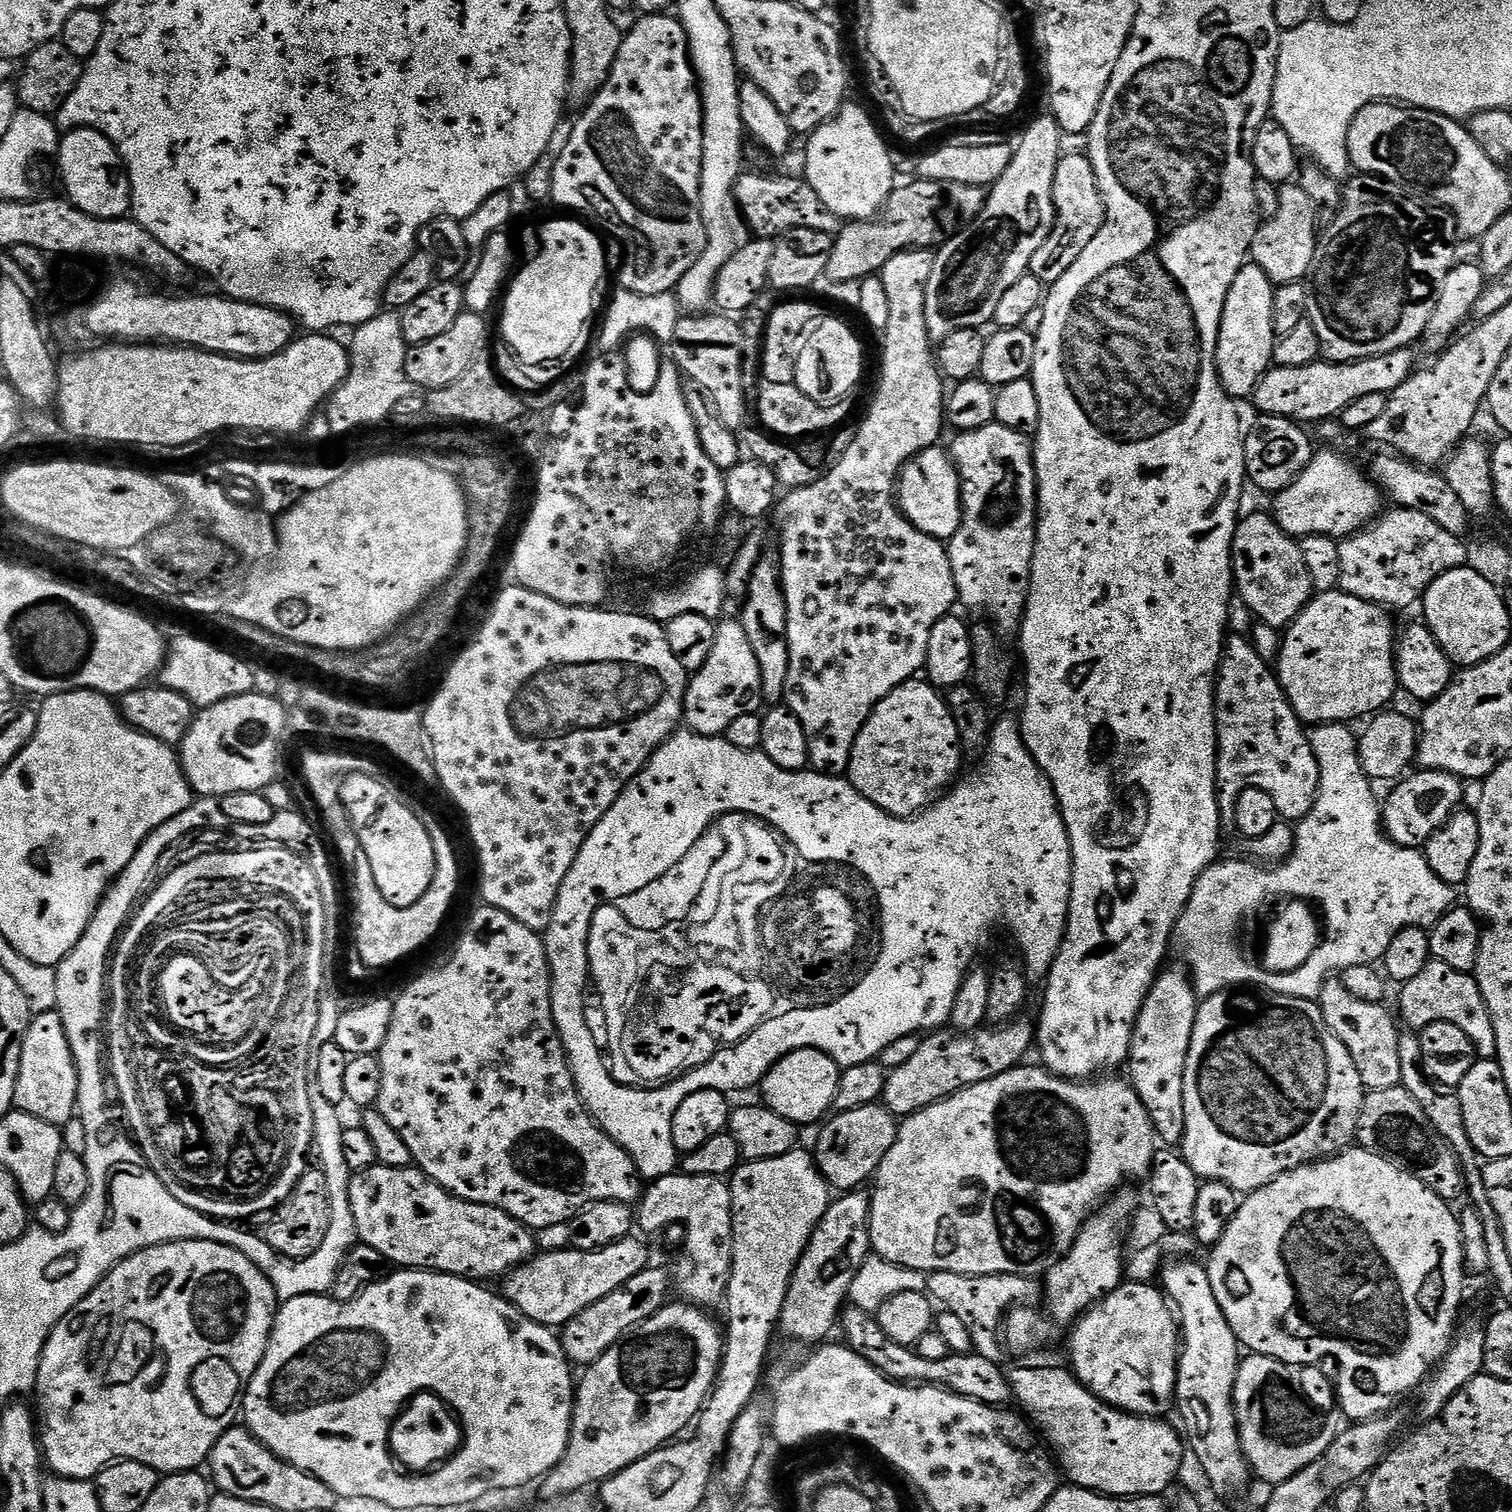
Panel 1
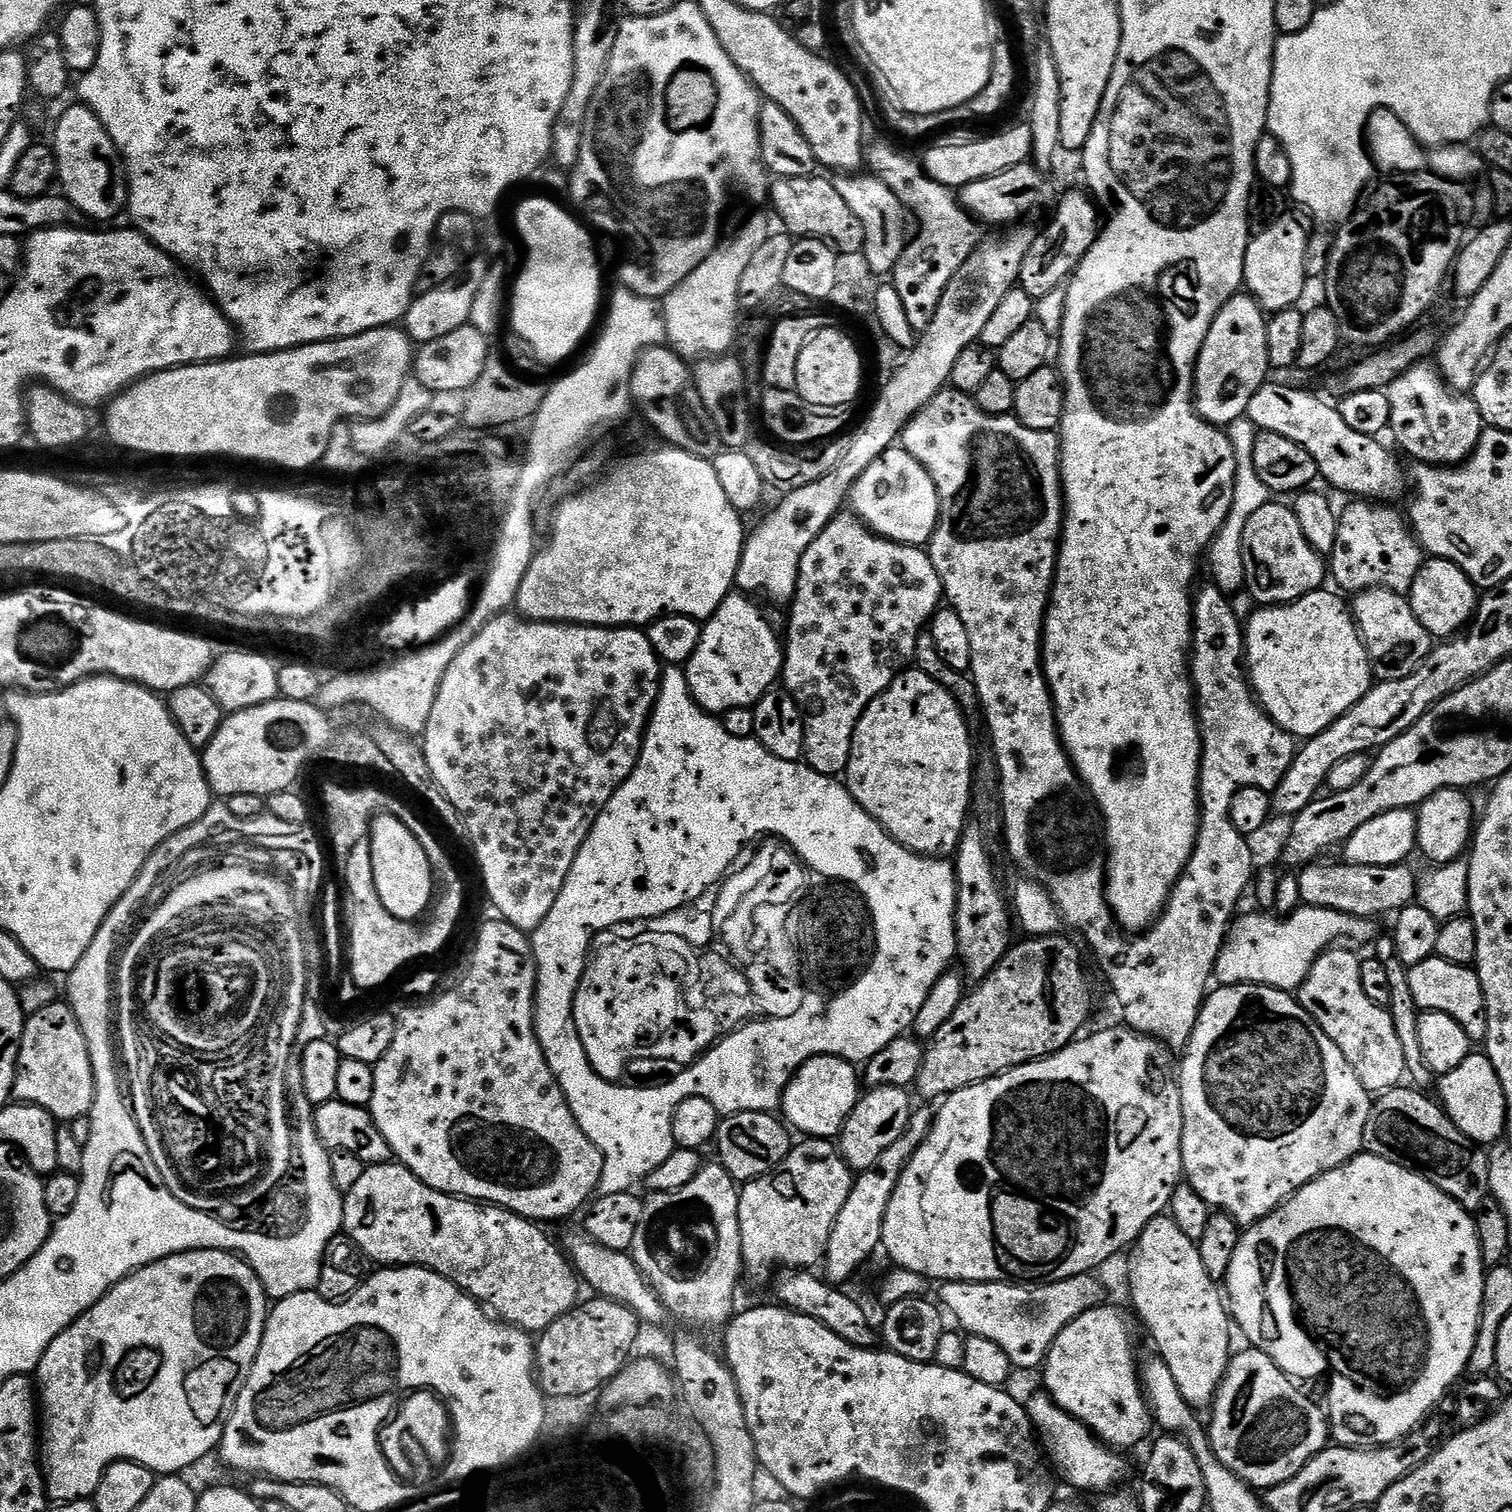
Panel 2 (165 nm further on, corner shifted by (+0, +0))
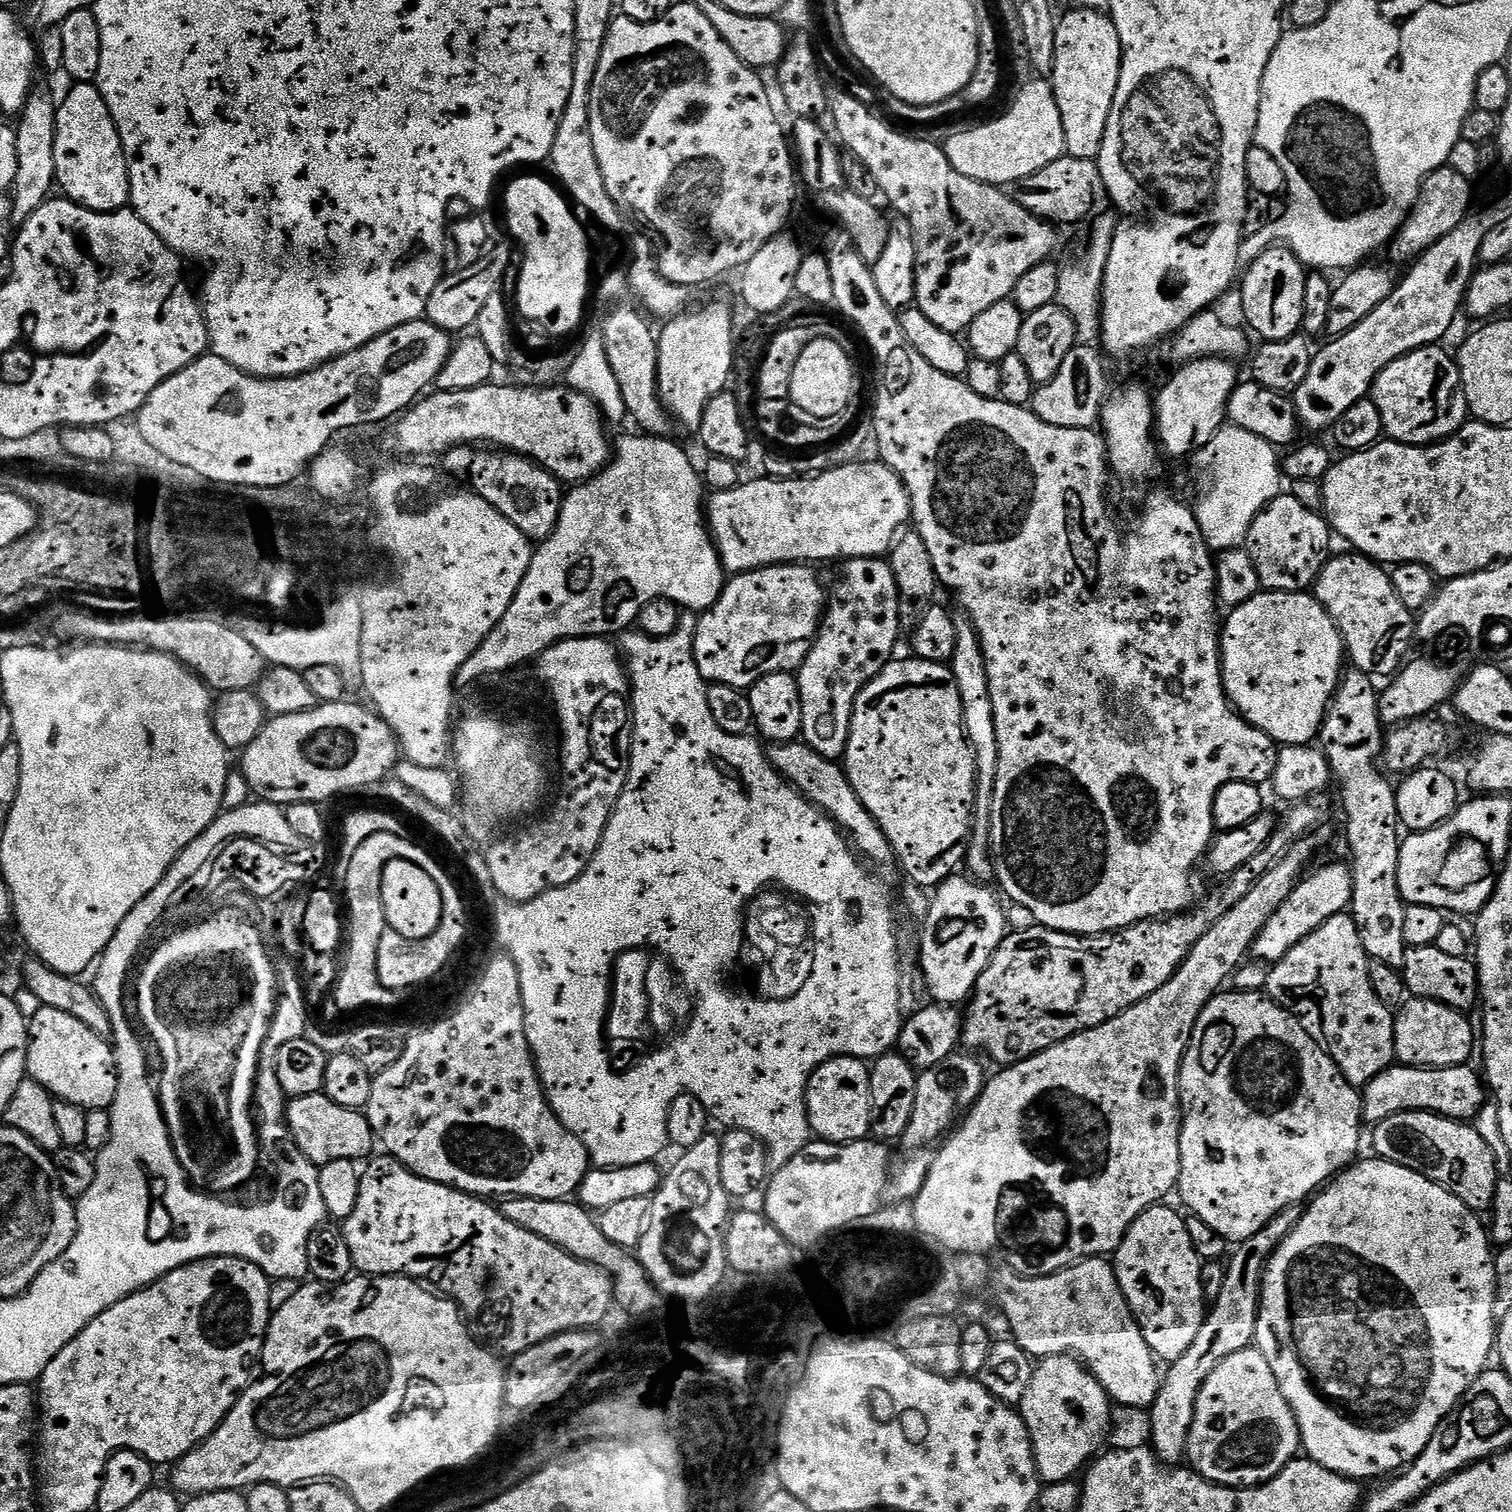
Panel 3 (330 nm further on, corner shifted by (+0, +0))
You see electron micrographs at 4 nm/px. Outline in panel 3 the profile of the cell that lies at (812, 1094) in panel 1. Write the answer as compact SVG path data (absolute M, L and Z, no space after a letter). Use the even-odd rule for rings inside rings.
M836 1056L816 1067L804 1095L813 1137L830 1144L849 1144L871 1133L871 1077L869 1065L855 1056Z

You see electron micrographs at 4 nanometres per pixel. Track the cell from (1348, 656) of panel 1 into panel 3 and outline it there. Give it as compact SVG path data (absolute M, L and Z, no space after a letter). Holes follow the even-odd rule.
M1262 590L1250 602L1231 609L1222 624L1220 638L1220 666L1224 674L1224 691L1227 692L1233 708L1239 710L1244 719L1258 730L1262 730L1277 745L1311 745L1319 737L1320 726L1324 723L1324 716L1328 713L1328 705L1332 702L1332 695L1340 685L1342 673L1346 668L1346 649L1344 639L1330 613L1323 608L1313 595L1308 592L1270 592Z

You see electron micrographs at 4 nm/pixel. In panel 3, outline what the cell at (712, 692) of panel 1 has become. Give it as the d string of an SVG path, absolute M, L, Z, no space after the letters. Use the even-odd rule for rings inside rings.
M803 563L777 564L755 568L752 572L733 575L724 585L724 593L713 608L707 609L697 619L696 637L692 653L698 670L706 682L725 684L731 688L747 690L754 682L775 672L795 673L816 639L820 621L826 607L826 588Z

